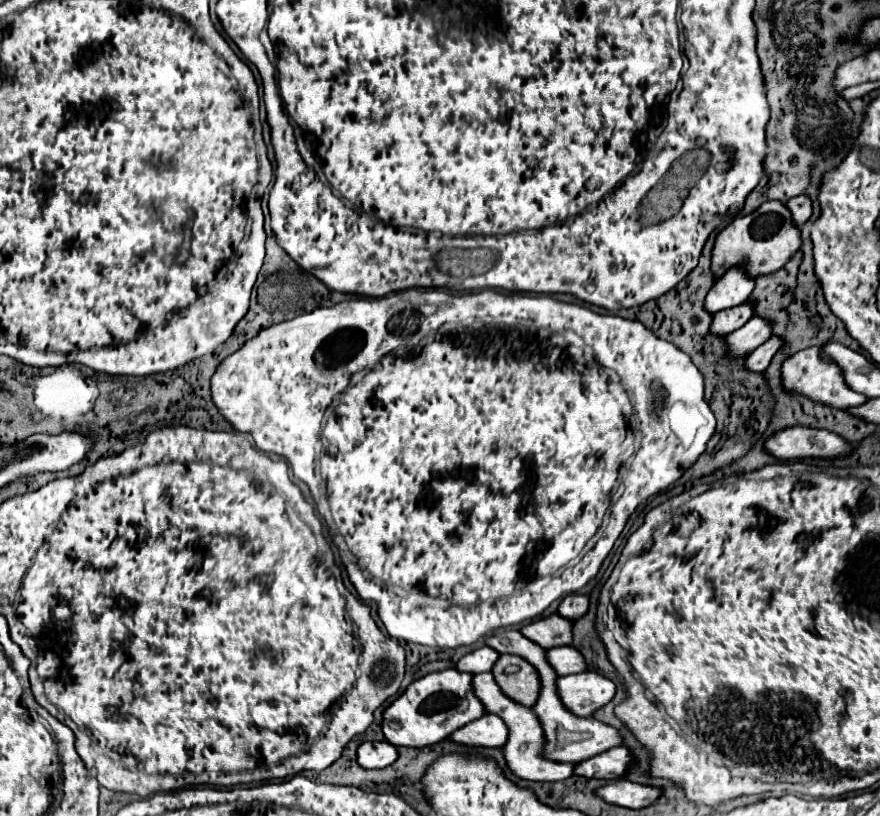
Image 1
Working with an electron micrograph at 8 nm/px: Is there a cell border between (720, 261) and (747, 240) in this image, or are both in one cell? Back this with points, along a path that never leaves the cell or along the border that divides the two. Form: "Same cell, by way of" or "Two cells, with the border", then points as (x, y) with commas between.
Same cell, by way of (728, 247)

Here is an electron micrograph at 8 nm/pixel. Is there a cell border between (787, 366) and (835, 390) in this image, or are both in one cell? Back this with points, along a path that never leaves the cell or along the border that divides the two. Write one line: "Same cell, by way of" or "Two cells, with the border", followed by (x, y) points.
Same cell, by way of (810, 363), (836, 385)

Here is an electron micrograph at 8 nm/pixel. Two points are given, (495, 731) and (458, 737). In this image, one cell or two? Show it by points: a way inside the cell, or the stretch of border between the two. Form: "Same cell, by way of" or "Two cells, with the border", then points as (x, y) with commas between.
Same cell, by way of (485, 736)

